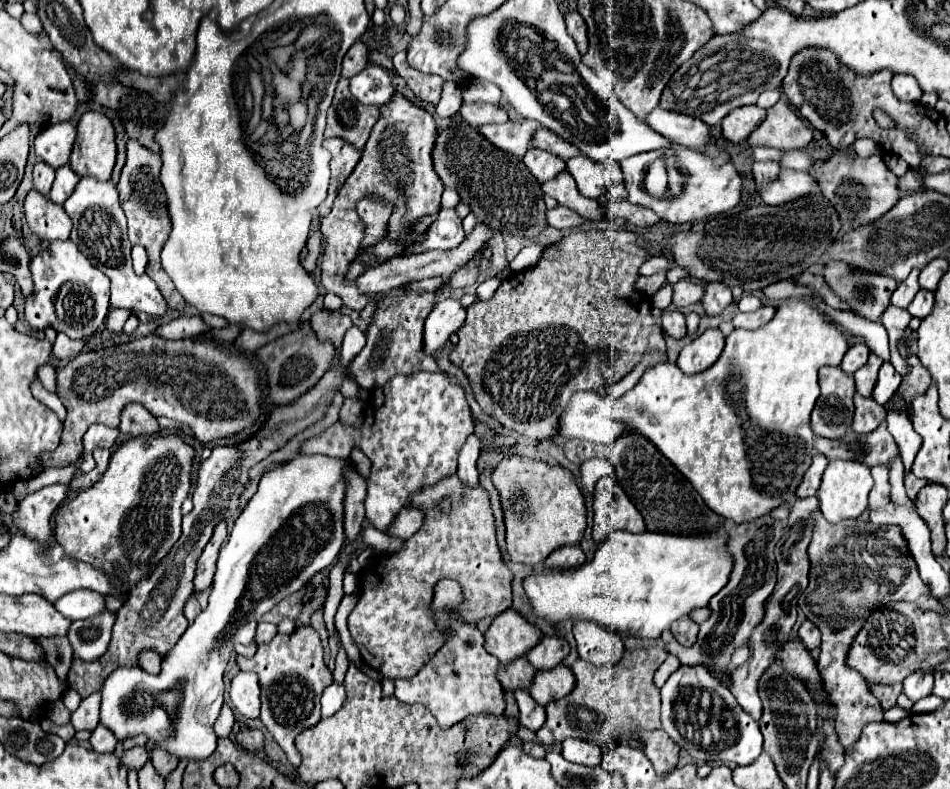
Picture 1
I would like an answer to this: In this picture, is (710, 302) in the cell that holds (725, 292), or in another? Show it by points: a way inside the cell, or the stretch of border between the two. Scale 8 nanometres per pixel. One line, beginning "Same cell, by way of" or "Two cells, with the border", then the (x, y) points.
Same cell, by way of (713, 289), (709, 300)

